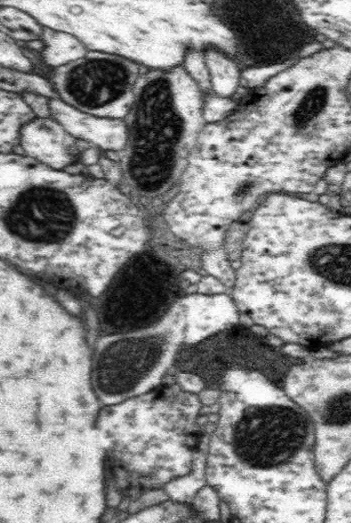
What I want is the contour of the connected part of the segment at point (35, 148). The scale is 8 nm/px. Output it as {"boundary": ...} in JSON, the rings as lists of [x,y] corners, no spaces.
{"boundary":[[[36,117],[21,128],[20,144],[25,155],[53,170],[63,170],[79,161],[81,152],[75,147],[76,140],[52,117]]]}

